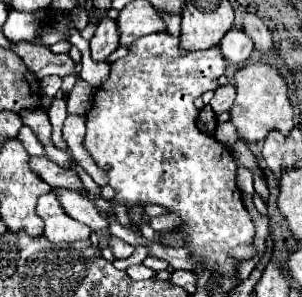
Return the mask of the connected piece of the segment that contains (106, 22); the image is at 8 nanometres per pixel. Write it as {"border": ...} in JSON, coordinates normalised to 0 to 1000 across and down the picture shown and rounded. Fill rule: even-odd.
{"border":[[[338,61],[311,125],[298,131],[298,172],[311,205],[351,205],[371,172],[391,158],[391,98],[371,64]]]}

